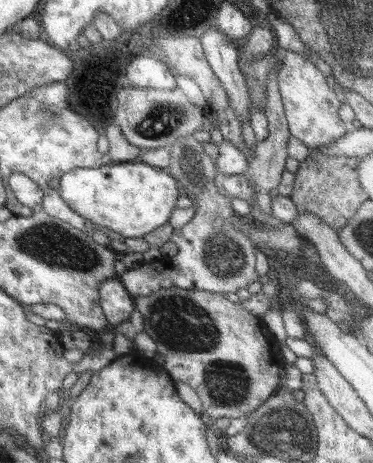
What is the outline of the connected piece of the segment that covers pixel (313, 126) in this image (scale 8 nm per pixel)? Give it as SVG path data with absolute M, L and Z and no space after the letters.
M282 51L282 54L283 69L280 73L280 87L290 136L298 138L310 149L342 137L349 125L346 125L337 113L341 102L331 90L331 86L327 84L327 69L311 61L308 53Z

